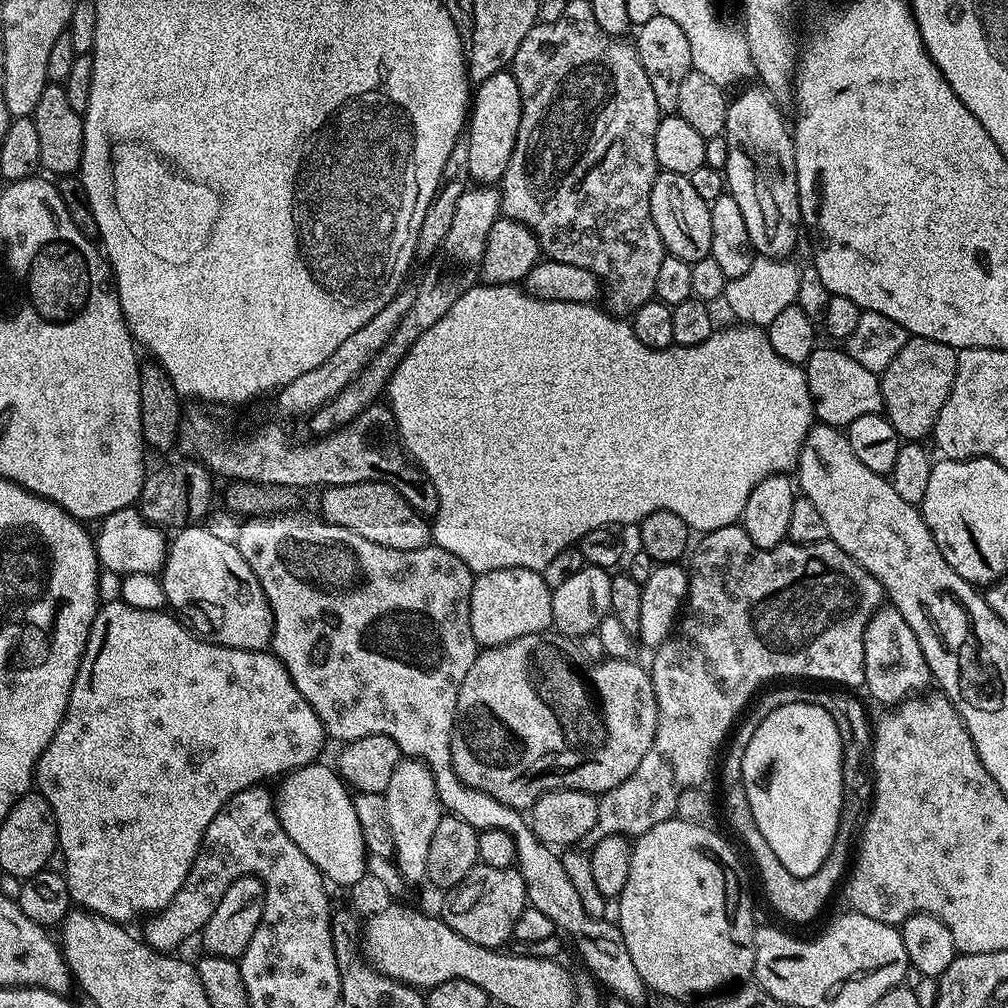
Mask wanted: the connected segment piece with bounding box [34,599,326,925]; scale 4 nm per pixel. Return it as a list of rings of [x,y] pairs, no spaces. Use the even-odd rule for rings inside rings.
[[[121,599],[97,608],[78,674],[70,690],[66,714],[54,738],[48,743],[47,750],[40,755],[34,777],[35,787],[41,796],[48,799],[54,810],[58,848],[66,854],[66,872],[63,877],[72,895],[73,905],[123,925],[127,925],[128,920],[135,916],[161,912],[170,906],[174,894],[178,894],[182,882],[186,882],[186,874],[190,874],[190,866],[194,866],[194,858],[200,849],[206,826],[210,826],[228,799],[242,790],[263,785],[268,782],[264,780],[271,776],[280,778],[296,768],[317,763],[319,756],[316,755],[323,750],[324,740],[326,733],[318,714],[314,714],[310,702],[302,698],[298,686],[294,686],[290,674],[271,651],[247,652],[210,644],[189,631],[175,615],[164,610],[138,610]]]

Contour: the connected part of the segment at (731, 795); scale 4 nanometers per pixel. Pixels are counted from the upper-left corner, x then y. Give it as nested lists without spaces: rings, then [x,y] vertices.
[[[736,782],[736,785],[724,796],[724,808],[728,811],[728,820],[732,823],[732,828],[744,839],[746,847],[752,851],[752,856],[756,859],[756,868],[760,871],[760,884],[764,887],[764,896],[768,899],[768,904],[780,916],[785,916],[788,920],[793,920],[796,924],[804,924],[807,920],[812,920],[828,904],[828,899],[832,896],[832,891],[836,887],[841,887],[846,873],[850,868],[850,853],[854,848],[854,832],[848,826],[841,827],[840,832],[834,838],[834,846],[830,854],[826,854],[826,862],[812,876],[795,876],[774,858],[774,850],[762,838],[762,830],[754,822],[754,814],[750,810],[750,802],[746,798],[746,790],[743,783]]]

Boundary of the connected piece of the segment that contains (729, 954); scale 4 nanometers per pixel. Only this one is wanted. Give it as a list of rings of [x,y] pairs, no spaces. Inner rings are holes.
[[[670,819],[666,822],[662,822],[658,826],[654,826],[650,830],[646,830],[641,836],[635,837],[634,843],[632,844],[632,857],[630,858],[630,878],[626,878],[626,886],[622,890],[620,895],[620,918],[619,926],[622,930],[622,938],[626,942],[626,950],[630,950],[630,959],[634,962],[635,968],[638,970],[638,974],[642,974],[642,982],[650,989],[653,993],[657,992],[657,997],[667,998],[669,1000],[688,1000],[693,998],[692,996],[704,996],[707,992],[716,992],[719,988],[724,988],[727,984],[732,984],[735,980],[744,980],[753,975],[756,970],[756,930],[758,927],[757,921],[752,921],[752,904],[748,901],[748,892],[744,889],[744,880],[740,877],[740,864],[736,861],[736,856],[732,853],[732,848],[719,836],[716,832],[711,832],[711,827],[695,824],[694,822],[686,822],[685,820]]]

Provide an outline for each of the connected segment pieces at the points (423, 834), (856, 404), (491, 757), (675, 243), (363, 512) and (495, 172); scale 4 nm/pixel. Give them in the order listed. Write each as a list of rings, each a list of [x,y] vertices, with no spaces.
[[[401,759],[390,778],[390,786],[382,793],[386,802],[386,818],[390,821],[390,834],[394,838],[394,863],[401,877],[412,884],[428,875],[426,857],[430,855],[430,838],[442,815],[442,805],[434,782],[434,774],[421,760]]]
[[[817,346],[807,364],[803,365],[803,370],[815,419],[831,428],[844,430],[850,422],[854,422],[854,418],[862,418],[862,414],[883,413],[884,403],[879,375],[866,370],[866,366],[854,362],[854,358],[850,358],[847,352],[836,348]]]
[[[555,630],[526,634],[522,638],[514,638],[514,642],[499,644],[493,648],[477,651],[470,670],[466,670],[466,678],[462,678],[462,686],[458,690],[456,703],[456,721],[452,727],[452,768],[466,782],[468,788],[482,790],[490,794],[490,798],[498,798],[511,808],[521,810],[531,809],[536,799],[543,792],[553,792],[555,788],[576,788],[579,792],[603,794],[611,788],[618,787],[634,770],[638,770],[638,762],[650,750],[650,742],[654,742],[654,734],[658,726],[658,704],[654,698],[654,686],[649,669],[635,664],[635,659],[626,660],[597,660],[595,663],[582,654],[579,643],[575,639],[561,636]]]
[[[661,171],[650,190],[650,214],[664,243],[664,251],[682,262],[692,265],[712,254],[710,205],[690,186],[687,176]]]
[[[386,482],[343,484],[323,489],[319,496],[319,519],[346,530],[354,530],[354,534],[366,538],[366,542],[378,542],[378,546],[403,552],[413,552],[433,543],[432,524],[422,514],[418,514],[418,510],[414,510],[410,502],[406,502],[406,498],[394,490],[394,486],[386,486]]]
[[[511,71],[490,74],[490,78],[475,85],[470,100],[470,115],[466,121],[466,139],[470,146],[470,174],[477,185],[492,186],[503,181],[506,166],[514,154],[521,118],[522,98]]]

